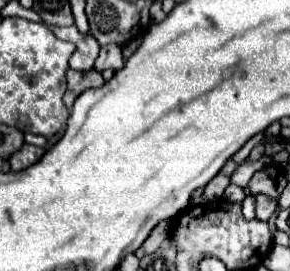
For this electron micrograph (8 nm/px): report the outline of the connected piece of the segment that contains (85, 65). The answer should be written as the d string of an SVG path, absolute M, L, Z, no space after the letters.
M71 25L71 27L51 27L51 31L59 39L69 41L77 47L71 61L69 61L71 69L77 69L77 71L91 71L93 69L93 63L95 63L100 51L100 45L95 41L93 35L79 33L75 25Z

